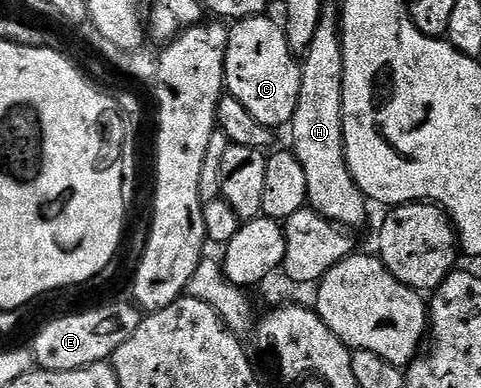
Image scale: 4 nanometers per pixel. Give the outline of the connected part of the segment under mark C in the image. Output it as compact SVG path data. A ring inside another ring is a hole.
M242 17L229 30L227 59L225 60L225 88L228 96L239 99L254 119L259 119L273 130L288 126L299 103L301 66L298 58L289 50L285 30L269 18Z

